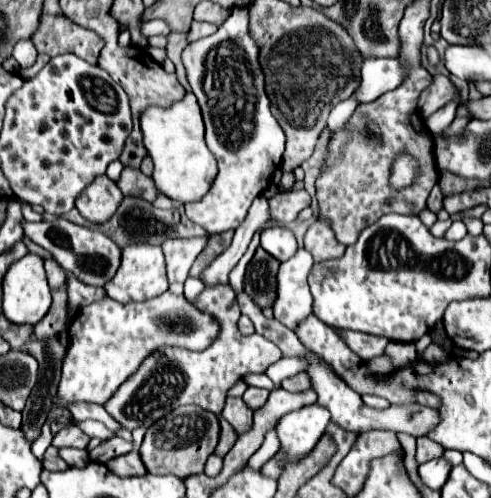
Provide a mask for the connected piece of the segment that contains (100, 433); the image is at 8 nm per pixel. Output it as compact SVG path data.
M83 421L83 423L79 423L79 427L89 435L89 437L97 437L97 439L101 439L101 441L107 441L107 439L111 439L115 433L113 431L109 431L103 423L99 423L99 421Z

